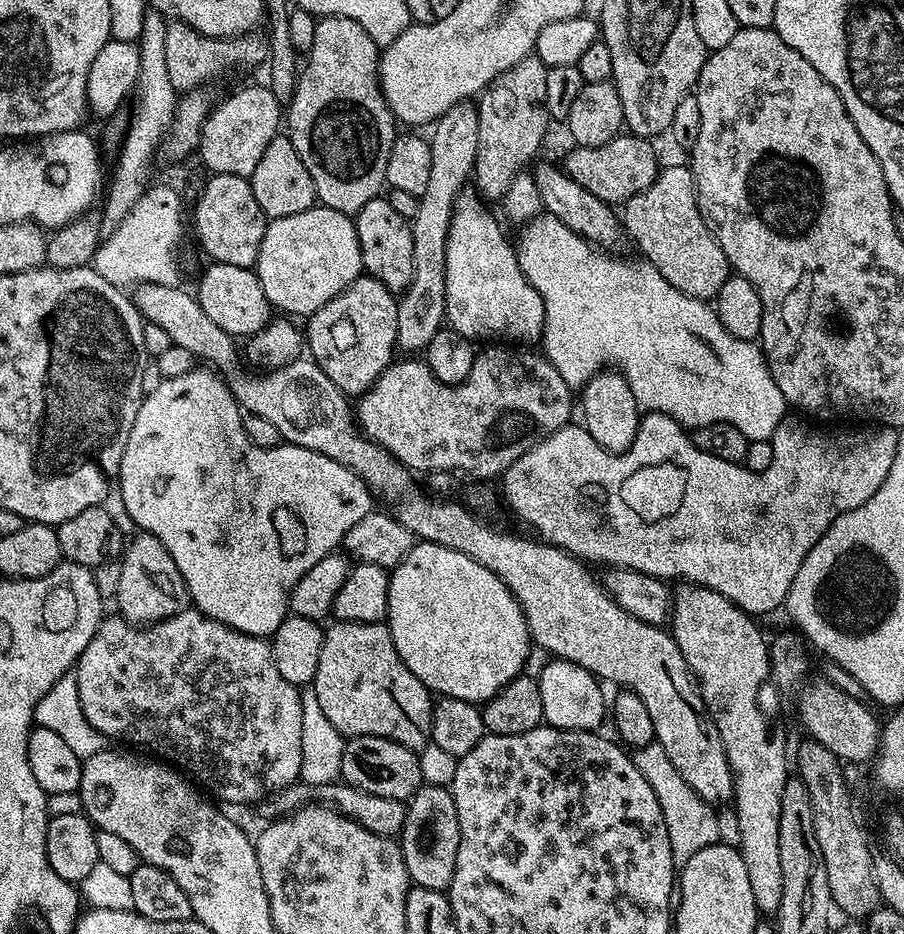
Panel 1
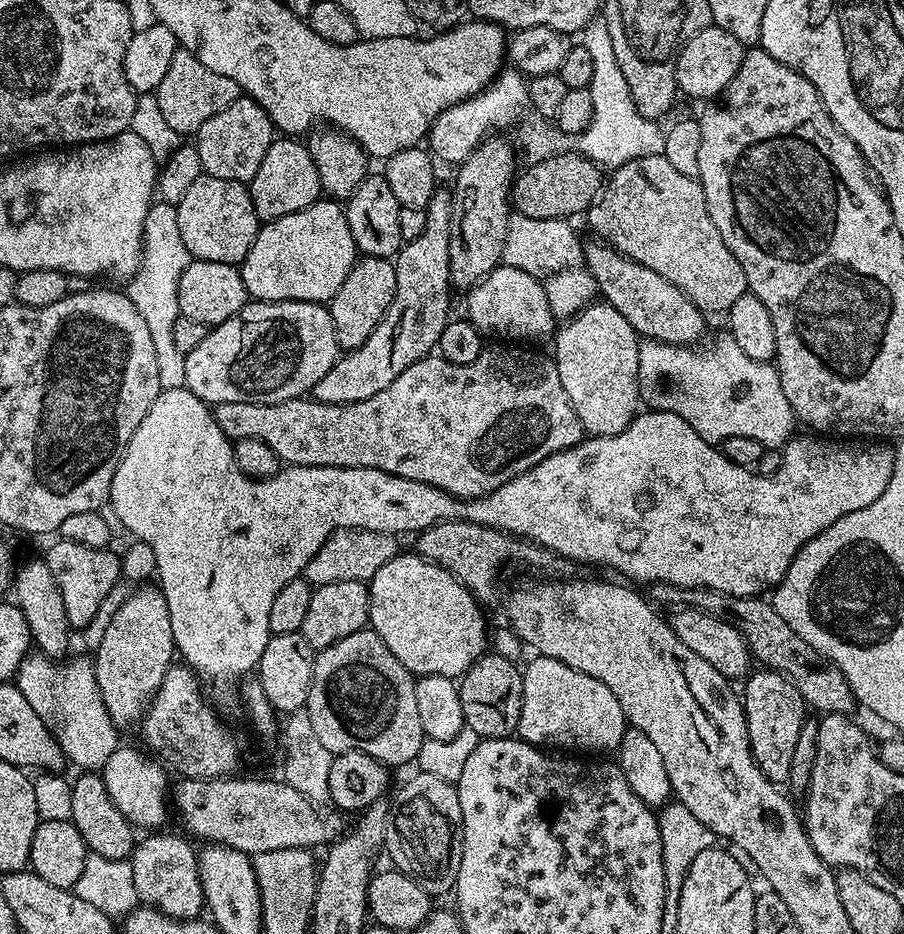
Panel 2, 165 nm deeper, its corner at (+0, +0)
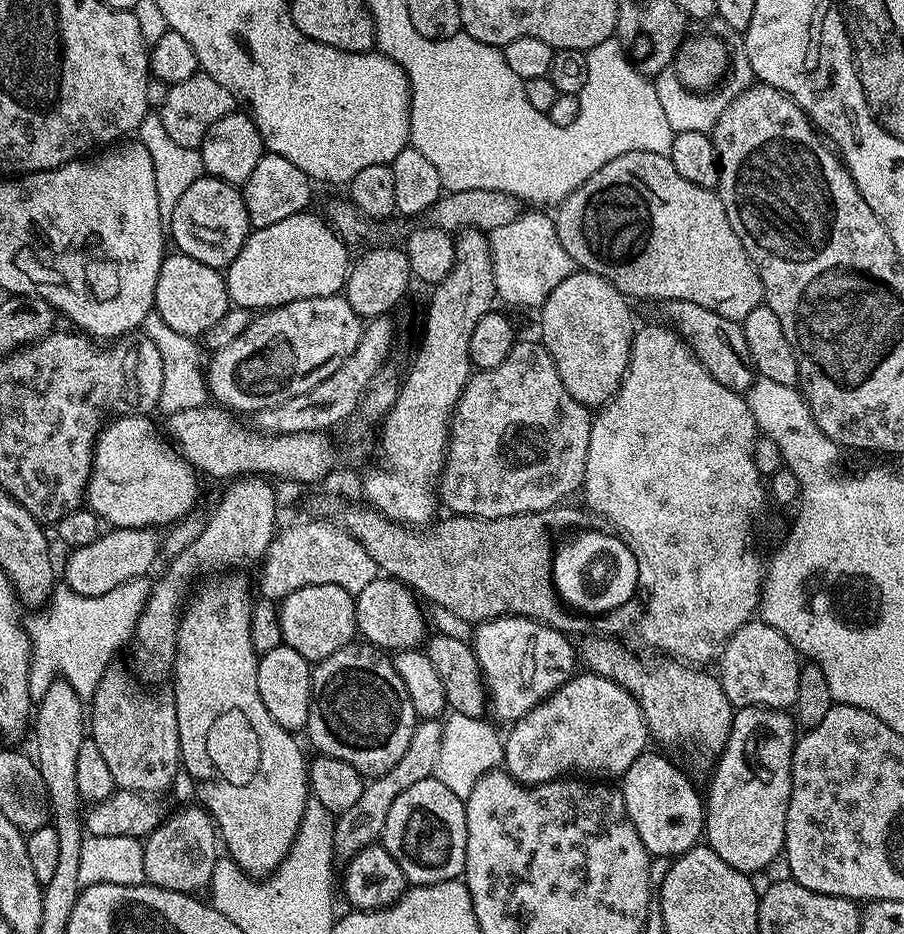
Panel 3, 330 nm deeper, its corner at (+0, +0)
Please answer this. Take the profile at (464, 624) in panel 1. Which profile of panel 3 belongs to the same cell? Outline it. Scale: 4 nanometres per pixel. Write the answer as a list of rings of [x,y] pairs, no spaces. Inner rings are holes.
[[[377,578],[356,596],[356,626],[359,635],[381,650],[416,648],[425,639],[425,609],[415,592],[400,580]]]

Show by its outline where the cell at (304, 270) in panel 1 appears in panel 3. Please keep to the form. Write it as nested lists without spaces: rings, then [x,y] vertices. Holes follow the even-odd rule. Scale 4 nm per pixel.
[[[305,210],[290,218],[282,218],[282,222],[274,222],[274,226],[249,231],[248,240],[242,246],[242,250],[238,250],[238,258],[234,258],[234,262],[226,269],[228,298],[235,307],[267,310],[295,300],[309,300],[343,293],[350,267],[349,245],[340,239],[339,232],[331,223],[322,218],[319,220],[310,213],[311,211]]]

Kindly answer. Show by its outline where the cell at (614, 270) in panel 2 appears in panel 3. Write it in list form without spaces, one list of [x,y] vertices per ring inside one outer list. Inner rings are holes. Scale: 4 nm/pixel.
[[[670,300],[666,308],[667,323],[692,347],[708,373],[722,382],[722,386],[741,394],[747,393],[748,387],[758,379],[758,373],[752,367],[750,346],[746,346],[743,327],[730,318],[722,318],[722,314],[714,314],[714,310],[706,310],[706,306],[694,306],[694,302]]]

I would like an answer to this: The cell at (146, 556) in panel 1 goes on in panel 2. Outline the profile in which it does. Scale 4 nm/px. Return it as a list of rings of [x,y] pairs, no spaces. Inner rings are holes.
[[[137,587],[125,597],[122,606],[118,606],[102,634],[100,645],[94,650],[98,690],[117,729],[124,730],[143,721],[148,705],[162,686],[162,678],[166,678],[168,669],[173,667],[176,655],[166,598],[159,587]]]

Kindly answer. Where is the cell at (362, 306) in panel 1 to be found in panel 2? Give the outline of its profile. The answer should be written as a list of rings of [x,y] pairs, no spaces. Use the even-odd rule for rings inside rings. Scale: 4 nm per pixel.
[[[361,255],[352,265],[350,274],[346,274],[346,282],[334,294],[330,301],[330,311],[336,340],[341,349],[351,350],[362,346],[366,338],[370,338],[372,331],[384,316],[390,302],[396,293],[396,266],[391,259],[383,260],[377,256]]]

